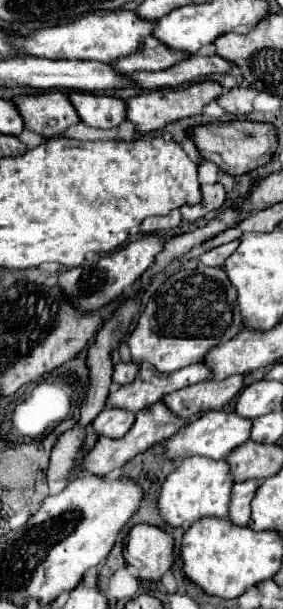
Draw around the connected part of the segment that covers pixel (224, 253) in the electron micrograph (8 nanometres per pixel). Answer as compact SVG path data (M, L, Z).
M232 241L232 243L220 245L220 247L212 249L212 251L206 251L204 255L200 255L200 261L202 261L204 265L222 267L222 265L224 265L224 261L226 261L234 251L236 251L236 247L238 247L238 241Z

